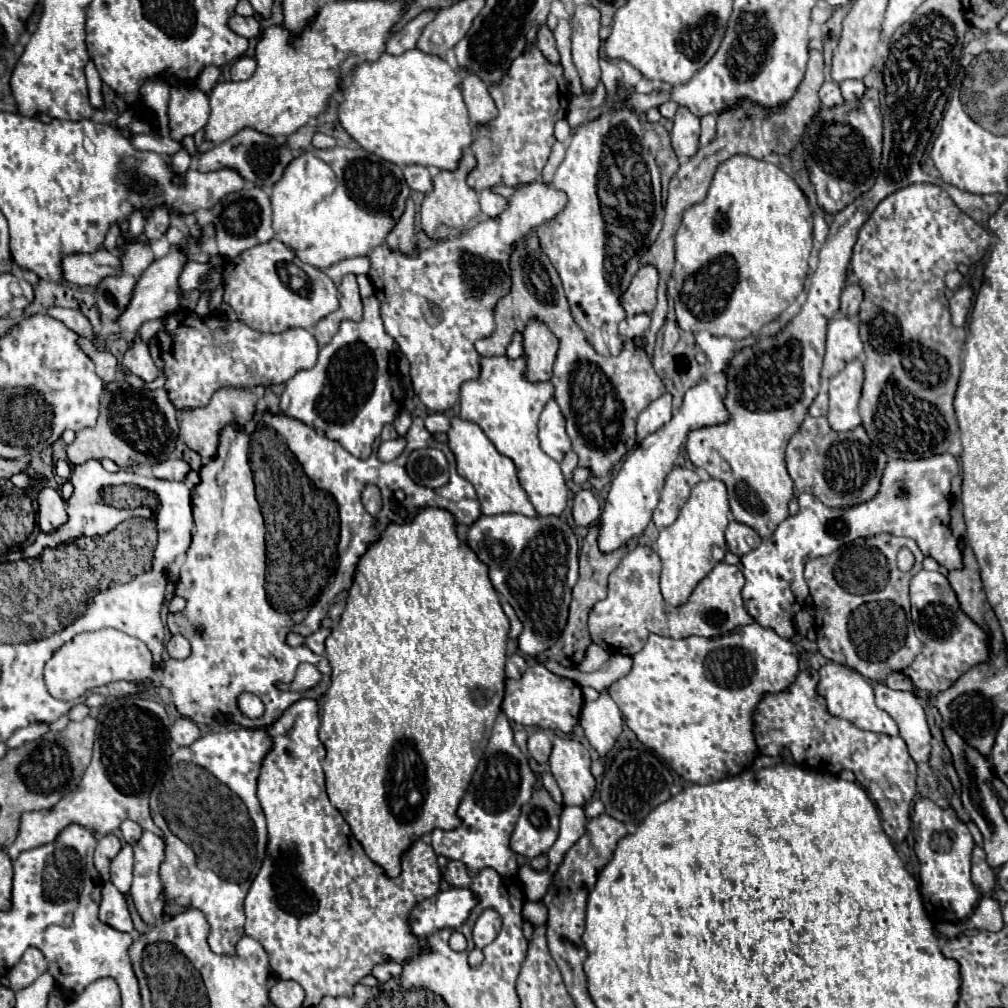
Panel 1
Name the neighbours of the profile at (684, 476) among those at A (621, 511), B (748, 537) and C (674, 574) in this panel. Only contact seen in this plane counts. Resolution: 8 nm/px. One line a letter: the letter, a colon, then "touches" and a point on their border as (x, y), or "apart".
A: touches (661, 491)
B: apart
C: touches (682, 505)

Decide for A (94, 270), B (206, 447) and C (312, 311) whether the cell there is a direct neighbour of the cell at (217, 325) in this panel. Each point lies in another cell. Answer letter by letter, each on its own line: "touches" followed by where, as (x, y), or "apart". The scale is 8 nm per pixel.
A: apart
B: touches (219, 388)
C: touches (271, 332)

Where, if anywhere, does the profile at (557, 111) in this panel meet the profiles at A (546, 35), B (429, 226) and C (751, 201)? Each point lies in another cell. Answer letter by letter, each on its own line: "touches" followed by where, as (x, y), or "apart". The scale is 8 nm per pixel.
A: touches (545, 55)
B: touches (471, 170)
C: apart

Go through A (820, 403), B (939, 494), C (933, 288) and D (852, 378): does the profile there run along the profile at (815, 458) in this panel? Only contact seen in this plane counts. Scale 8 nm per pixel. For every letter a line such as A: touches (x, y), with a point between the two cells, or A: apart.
A: touches (815, 417)
B: touches (858, 503)
C: touches (873, 442)
D: touches (839, 431)

